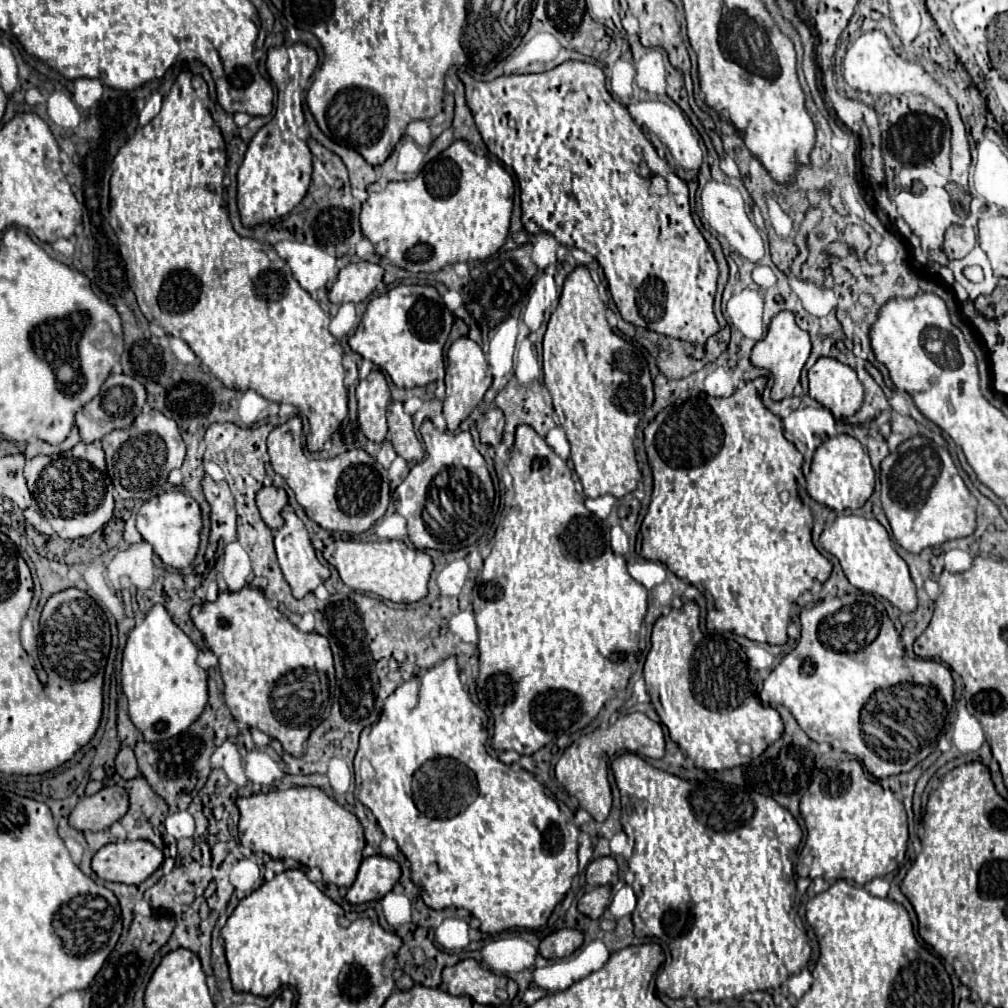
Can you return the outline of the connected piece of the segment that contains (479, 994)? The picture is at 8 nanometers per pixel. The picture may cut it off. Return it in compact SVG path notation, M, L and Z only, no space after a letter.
M467 958L457 962L451 968L443 970L443 982L447 984L447 992L453 996L471 996L479 1004L499 1006L501 1000L495 996L499 988L505 986L505 978L495 972L483 968L477 960Z

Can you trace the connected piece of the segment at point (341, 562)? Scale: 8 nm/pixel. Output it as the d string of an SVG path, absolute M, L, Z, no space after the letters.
M339 540L333 552L333 566L337 568L341 580L361 592L373 592L391 602L417 602L427 596L427 582L433 570L431 556L417 548L407 548L401 540L385 542L355 542Z

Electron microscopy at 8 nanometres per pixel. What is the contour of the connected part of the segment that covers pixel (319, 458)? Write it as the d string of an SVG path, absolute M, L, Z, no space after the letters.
M293 416L285 424L273 428L267 438L273 470L283 476L283 480L295 492L295 498L309 520L317 522L321 528L349 534L369 530L385 514L391 488L387 470L373 456L361 448L346 450L343 440L368 440L359 430L358 423L350 423L346 417L324 449L317 453L303 452L301 434L299 416Z

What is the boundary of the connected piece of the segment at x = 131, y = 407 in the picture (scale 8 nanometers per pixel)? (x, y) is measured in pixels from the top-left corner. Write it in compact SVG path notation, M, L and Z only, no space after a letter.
M109 374L109 378L103 382L99 396L95 396L91 402L87 402L75 416L75 426L79 428L79 436L83 442L95 442L107 436L115 428L129 428L135 416L145 406L145 388L125 374Z

